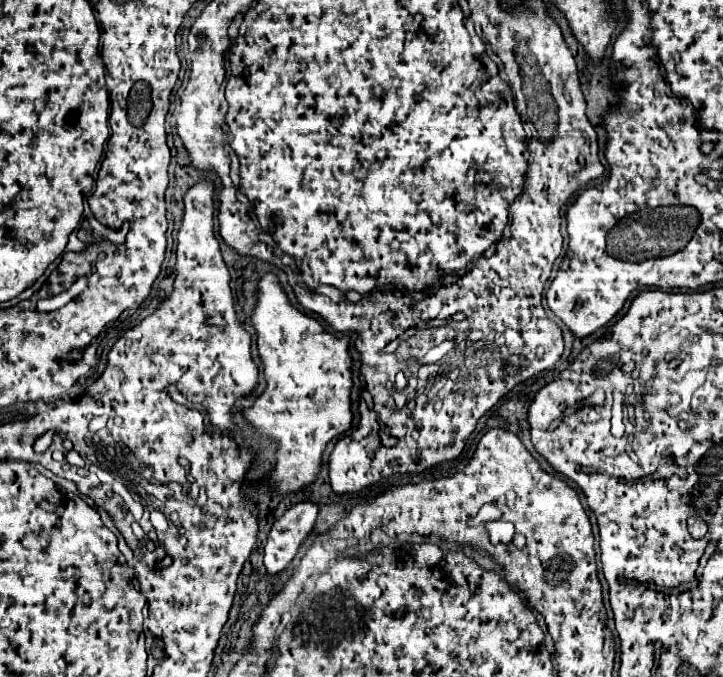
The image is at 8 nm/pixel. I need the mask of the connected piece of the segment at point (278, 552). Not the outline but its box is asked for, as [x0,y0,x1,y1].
[265,501,319,575]

